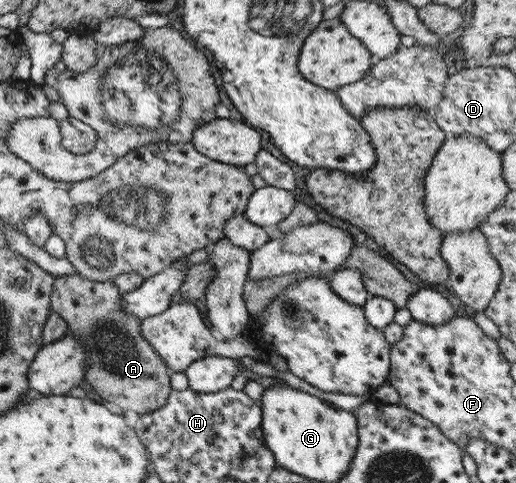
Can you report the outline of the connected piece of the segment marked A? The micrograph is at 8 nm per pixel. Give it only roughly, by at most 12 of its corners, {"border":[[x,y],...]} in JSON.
{"border":[[53,277],[50,313],[85,352],[82,379],[138,415],[169,370],[109,281]]}

